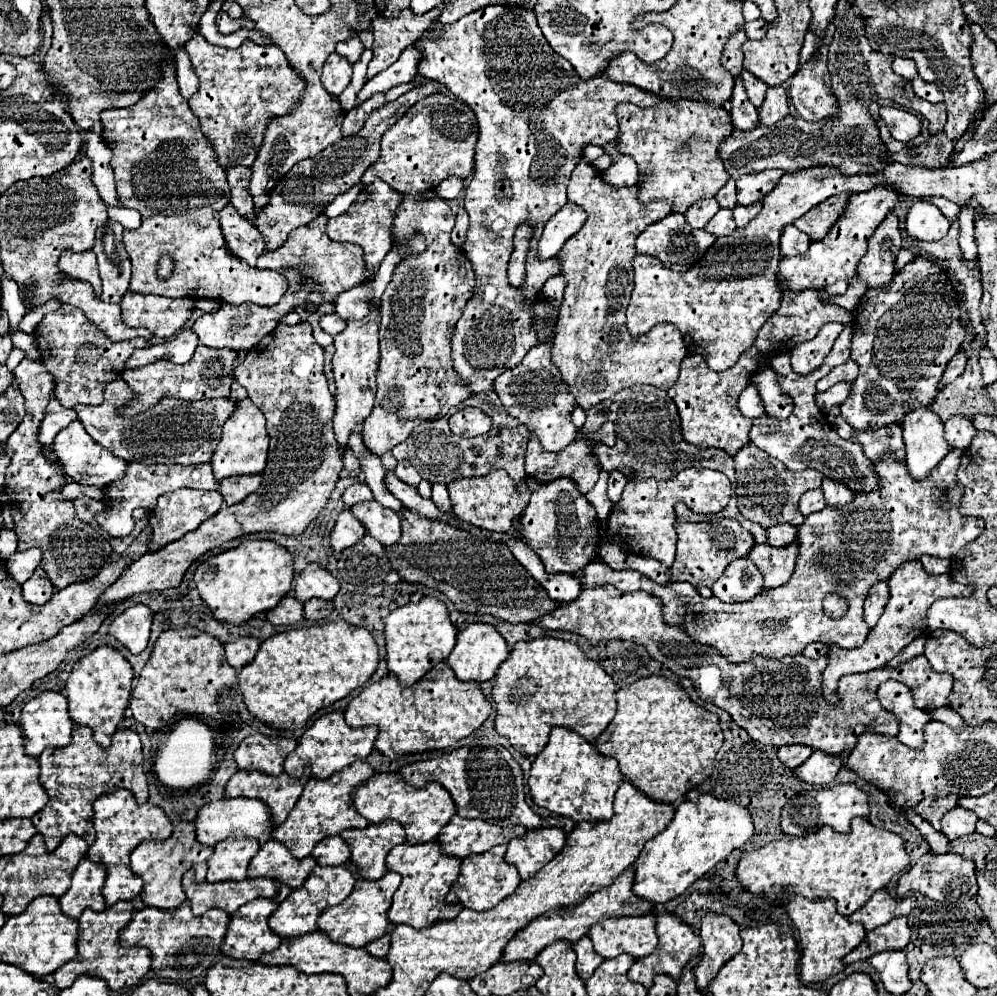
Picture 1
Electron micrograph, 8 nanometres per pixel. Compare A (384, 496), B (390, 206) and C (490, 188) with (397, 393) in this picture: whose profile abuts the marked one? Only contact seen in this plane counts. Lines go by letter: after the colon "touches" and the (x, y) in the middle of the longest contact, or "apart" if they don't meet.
A: touches (366, 446)
B: touches (393, 220)
C: touches (458, 321)

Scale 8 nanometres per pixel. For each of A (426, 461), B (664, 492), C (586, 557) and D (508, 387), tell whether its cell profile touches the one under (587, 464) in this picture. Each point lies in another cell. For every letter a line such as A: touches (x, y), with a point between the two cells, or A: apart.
A: touches (524, 456)
B: apart
C: touches (569, 479)
D: touches (549, 450)

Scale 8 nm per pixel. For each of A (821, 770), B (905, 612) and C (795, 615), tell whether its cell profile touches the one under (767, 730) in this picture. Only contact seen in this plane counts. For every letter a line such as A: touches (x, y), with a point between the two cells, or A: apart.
A: touches (829, 753)
B: touches (838, 681)
C: touches (684, 628)

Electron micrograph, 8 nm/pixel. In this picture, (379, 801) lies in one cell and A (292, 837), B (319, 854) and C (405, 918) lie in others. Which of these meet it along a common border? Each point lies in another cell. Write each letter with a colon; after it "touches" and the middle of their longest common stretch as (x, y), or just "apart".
A: touches (352, 800)
B: apart
C: touches (419, 842)

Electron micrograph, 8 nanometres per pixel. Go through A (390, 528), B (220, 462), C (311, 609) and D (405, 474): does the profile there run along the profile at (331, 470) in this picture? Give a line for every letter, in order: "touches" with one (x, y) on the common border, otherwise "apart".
A: apart
B: touches (265, 429)
C: apart
D: apart

